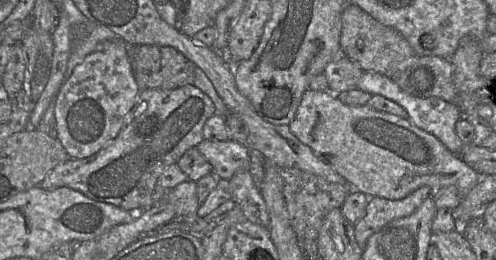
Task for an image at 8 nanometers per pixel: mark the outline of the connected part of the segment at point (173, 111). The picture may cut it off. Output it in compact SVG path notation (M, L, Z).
M193 84L170 90L141 90L112 141L88 158L59 163L39 186L45 190L68 187L131 212L149 209L165 201L168 192L158 182L160 172L204 140L203 126L214 114L212 100Z

